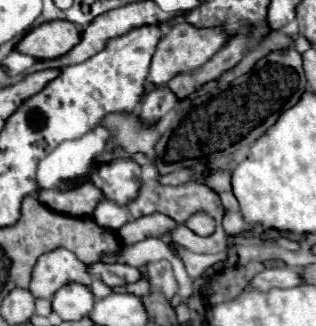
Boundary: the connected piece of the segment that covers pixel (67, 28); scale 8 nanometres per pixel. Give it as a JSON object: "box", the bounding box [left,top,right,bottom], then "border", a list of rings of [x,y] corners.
{"box":[18,20,80,60],"border":[[[52,20],[32,28],[18,44],[18,52],[26,52],[38,60],[52,60],[66,54],[80,42],[80,30],[66,20]]]}

